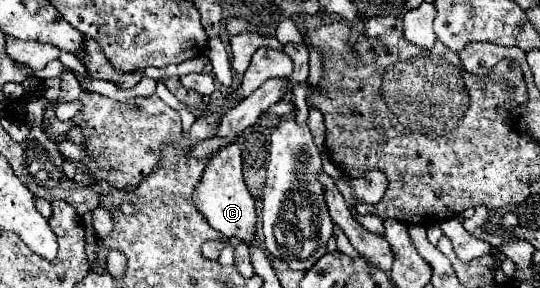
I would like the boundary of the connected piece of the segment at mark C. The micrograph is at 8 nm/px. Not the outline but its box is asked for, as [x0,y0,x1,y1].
[195,144,255,244]

